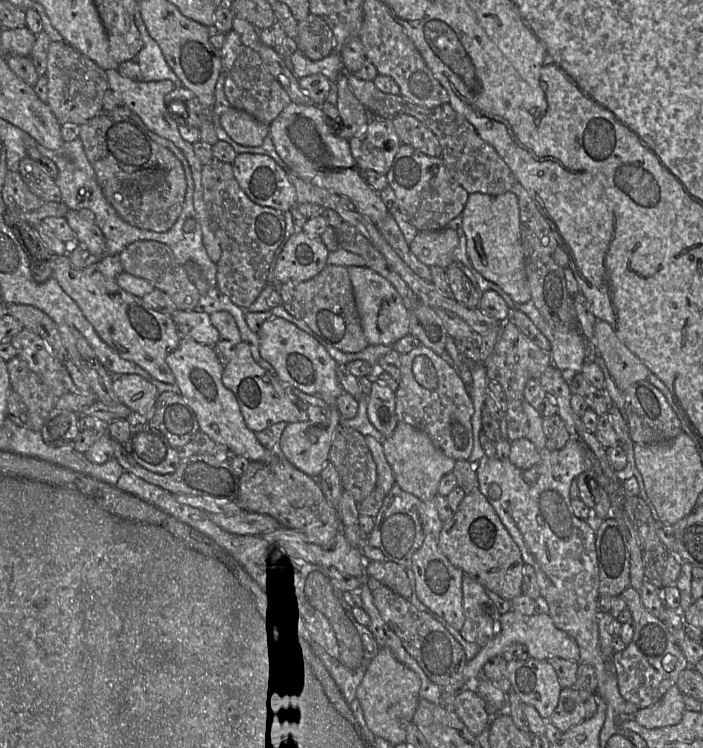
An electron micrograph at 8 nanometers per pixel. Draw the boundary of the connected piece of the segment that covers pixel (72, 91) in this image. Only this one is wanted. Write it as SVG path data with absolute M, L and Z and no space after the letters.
M51 41L46 76L47 104L60 125L82 125L103 110L103 97L109 88L106 71L65 41Z

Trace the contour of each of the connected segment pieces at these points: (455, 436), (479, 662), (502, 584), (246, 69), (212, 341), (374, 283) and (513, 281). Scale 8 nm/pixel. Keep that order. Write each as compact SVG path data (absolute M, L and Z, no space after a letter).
M423 345L401 355L400 362L401 379L395 391L399 422L424 432L446 456L456 461L468 460L473 448L474 407L454 366Z
M512 609L501 615L500 631L481 647L479 653L472 660L467 662L464 668L464 676L467 679L466 686L471 685L483 675L483 666L489 659L502 656L506 647L513 643L525 645L528 656L538 660L547 660L552 657L571 661L578 661L579 659L578 644L567 633L555 626L549 614L524 615Z
M478 490L466 493L450 519L443 523L438 548L452 565L461 569L501 598L512 600L522 594L523 567L519 547L494 508Z
M244 45L226 74L224 94L231 108L244 111L267 126L292 103L278 80L267 70L261 56Z
M176 309L171 318L184 338L209 346L214 346L220 340L218 330L210 321L210 315L205 312Z
M347 267L364 335L370 345L392 346L410 334L409 312L394 286L371 268Z
M514 193L500 195L469 194L461 214L466 236L466 252L474 269L486 280L500 286L517 304L531 300L521 242L518 198Z

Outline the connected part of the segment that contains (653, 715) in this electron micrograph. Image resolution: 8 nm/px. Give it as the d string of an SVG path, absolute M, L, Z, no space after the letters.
M675 684L655 704L639 709L634 720L648 729L676 725L681 721L685 709L683 694Z

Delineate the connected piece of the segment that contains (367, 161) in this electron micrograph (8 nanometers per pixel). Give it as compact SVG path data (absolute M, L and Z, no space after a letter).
M371 118L361 132L349 139L351 154L359 168L387 174L402 143L392 119Z

